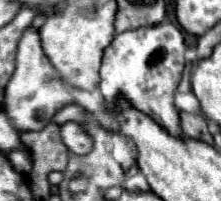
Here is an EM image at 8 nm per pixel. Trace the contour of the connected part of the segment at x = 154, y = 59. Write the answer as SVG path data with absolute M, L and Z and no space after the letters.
M163 22L157 26L119 32L105 48L101 60L101 94L109 106L117 94L123 94L137 110L151 116L171 134L181 134L179 114L173 106L173 92L181 80L185 64L185 42L177 26Z

